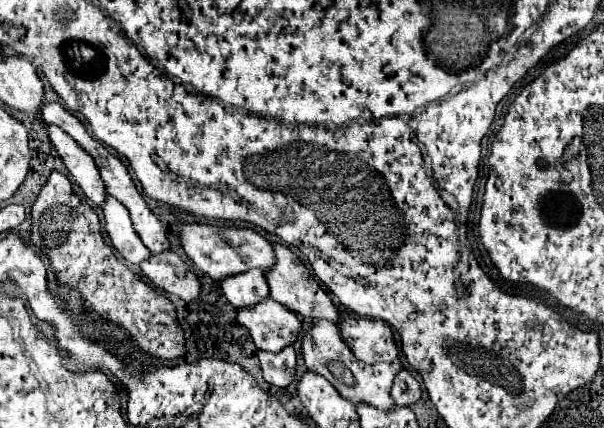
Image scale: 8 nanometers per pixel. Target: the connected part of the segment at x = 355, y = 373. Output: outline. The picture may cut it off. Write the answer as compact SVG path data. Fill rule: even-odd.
M329 321L313 323L313 327L303 337L303 359L305 359L305 365L309 371L315 371L315 373L323 375L325 379L329 379L331 385L337 389L337 393L343 399L349 399L353 405L367 403L381 411L393 409L395 403L393 403L389 391L391 391L395 373L403 367L401 361L397 359L393 363L373 363L373 365L359 361L347 347L347 343L343 341L335 323L329 323Z

